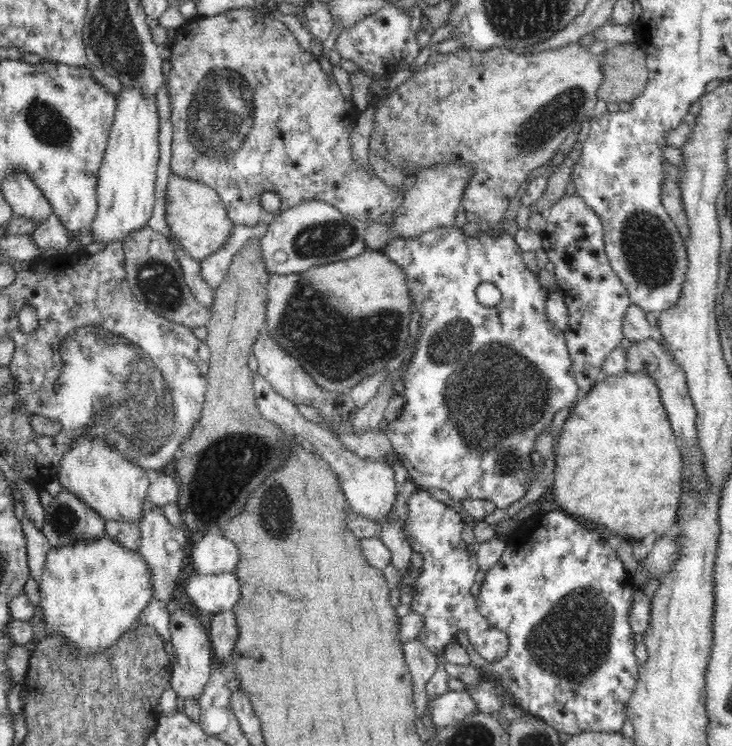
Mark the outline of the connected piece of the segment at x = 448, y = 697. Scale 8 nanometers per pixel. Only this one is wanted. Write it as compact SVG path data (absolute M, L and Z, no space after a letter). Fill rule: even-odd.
M448 691L428 702L432 722L436 727L458 724L467 714L478 711L476 701L466 691Z

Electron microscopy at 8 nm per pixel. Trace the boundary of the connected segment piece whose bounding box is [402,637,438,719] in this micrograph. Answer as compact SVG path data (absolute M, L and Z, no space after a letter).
M415 639L403 643L402 648L410 675L412 675L412 687L414 687L414 707L416 707L415 719L421 717L426 709L426 682L434 676L438 662L436 655L426 648L422 640Z

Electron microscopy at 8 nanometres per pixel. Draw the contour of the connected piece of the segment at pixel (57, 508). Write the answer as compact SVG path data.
M66 487L53 497L45 512L41 532L50 543L50 549L78 541L101 539L105 534L105 519Z

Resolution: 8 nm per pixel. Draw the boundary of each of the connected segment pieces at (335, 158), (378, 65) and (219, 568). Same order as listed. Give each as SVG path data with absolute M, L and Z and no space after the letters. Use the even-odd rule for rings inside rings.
M239 8L228 10L228 12L216 16L199 16L176 28L172 33L170 43L172 68L168 76L165 77L165 82L166 87L168 87L168 95L170 95L170 103L172 103L170 120L172 121L172 129L174 129L171 146L171 174L187 180L202 182L214 189L219 194L227 210L228 218L234 225L254 226L258 223L269 223L289 208L299 205L302 201L309 200L324 201L350 218L357 218L365 222L376 221L378 216L382 216L384 212L394 211L398 206L402 206L406 188L394 190L390 186L386 186L378 176L374 175L373 172L368 172L366 168L354 160L350 134L352 134L352 127L356 124L362 108L354 106L352 100L346 100L334 77L330 77L324 72L314 54L310 51L305 52L288 26L268 17L266 10L262 8ZM262 192L278 194L281 198L280 210L276 210L276 212L264 210L262 201L260 201Z
M389 4L341 32L335 45L336 51L341 58L358 64L360 70L375 74L384 80L389 79L392 74L410 68L416 62L416 56L420 54L417 32L410 30L410 24L410 9Z
M208 533L199 542L192 542L191 556L200 575L232 572L240 560L236 543L220 533Z

